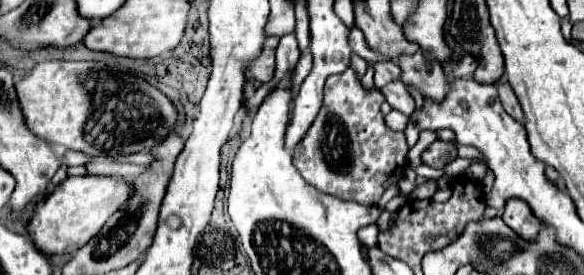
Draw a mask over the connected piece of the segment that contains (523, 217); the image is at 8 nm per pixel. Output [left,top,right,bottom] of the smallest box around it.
[502,200,542,240]

